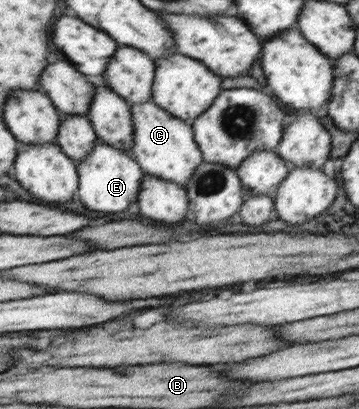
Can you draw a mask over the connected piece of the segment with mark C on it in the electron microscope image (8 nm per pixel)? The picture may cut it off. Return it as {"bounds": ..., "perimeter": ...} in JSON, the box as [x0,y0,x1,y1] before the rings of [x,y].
{"bounds":[130,99,204,186],"perimeter":[[[152,99],[142,104],[131,104],[131,113],[134,114],[135,144],[130,154],[140,163],[144,174],[163,178],[180,186],[187,184],[204,161],[191,124],[176,118]]]}

